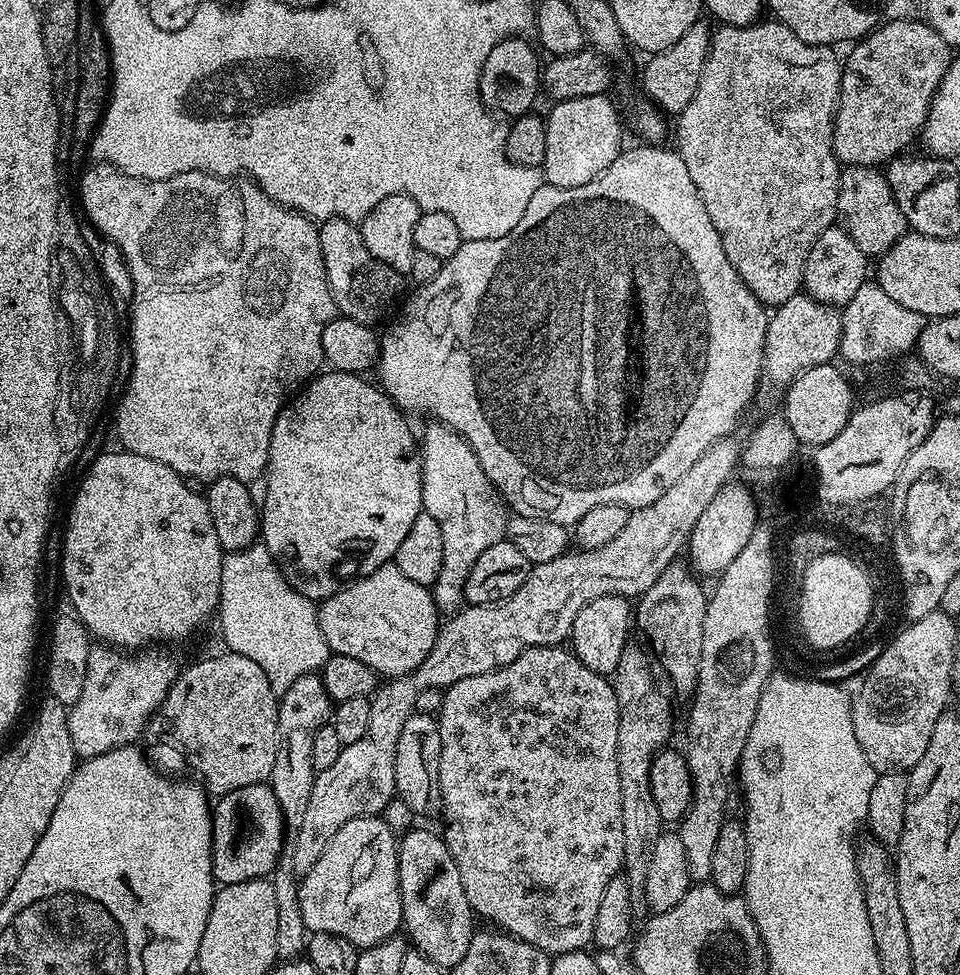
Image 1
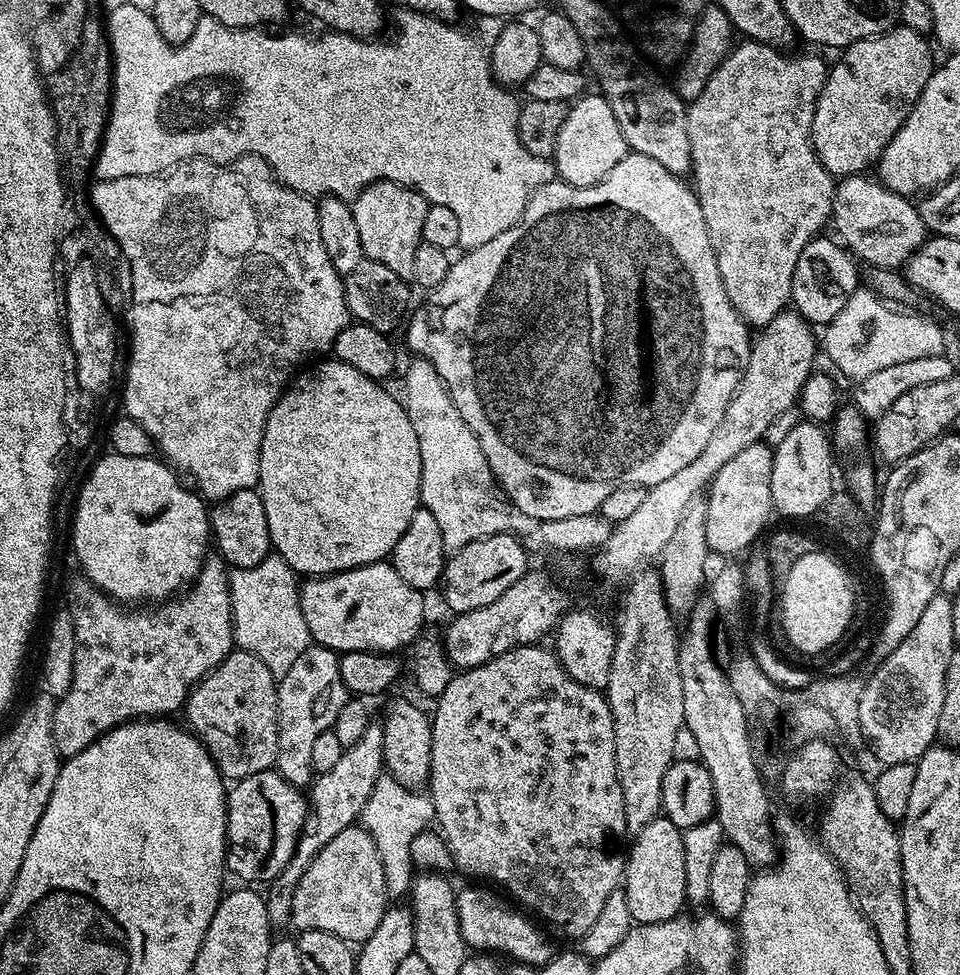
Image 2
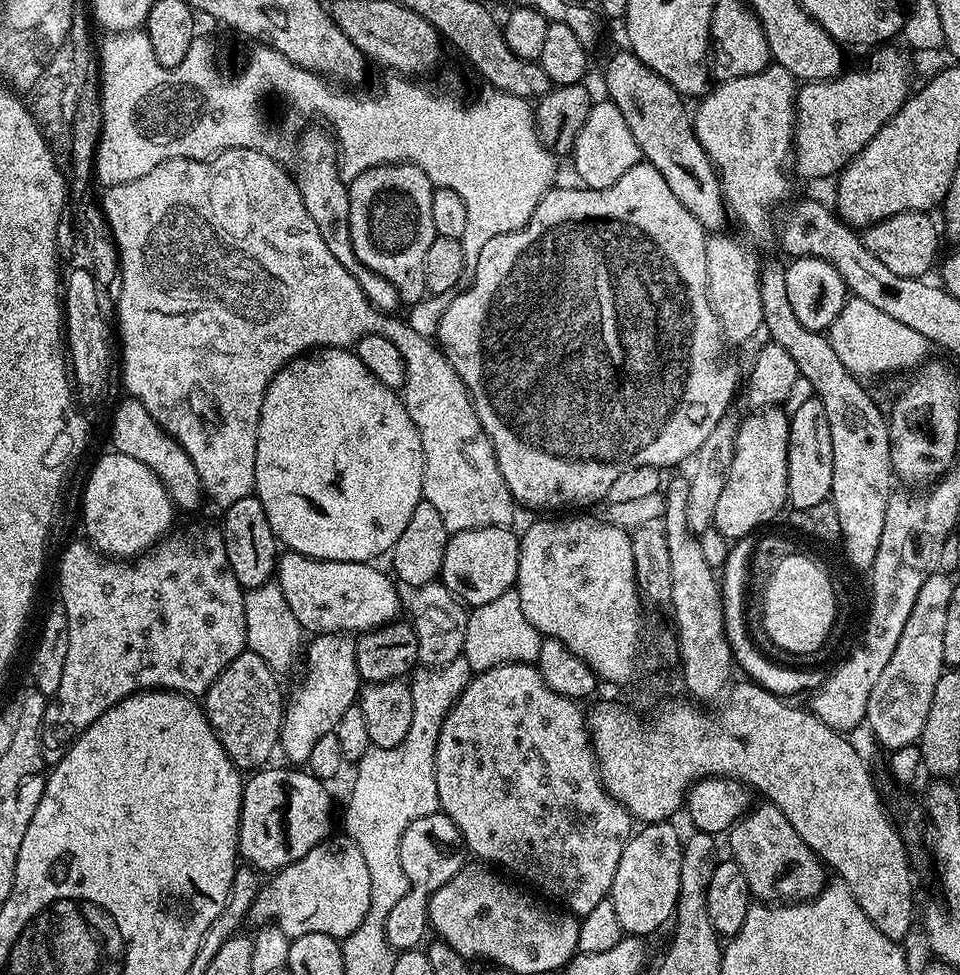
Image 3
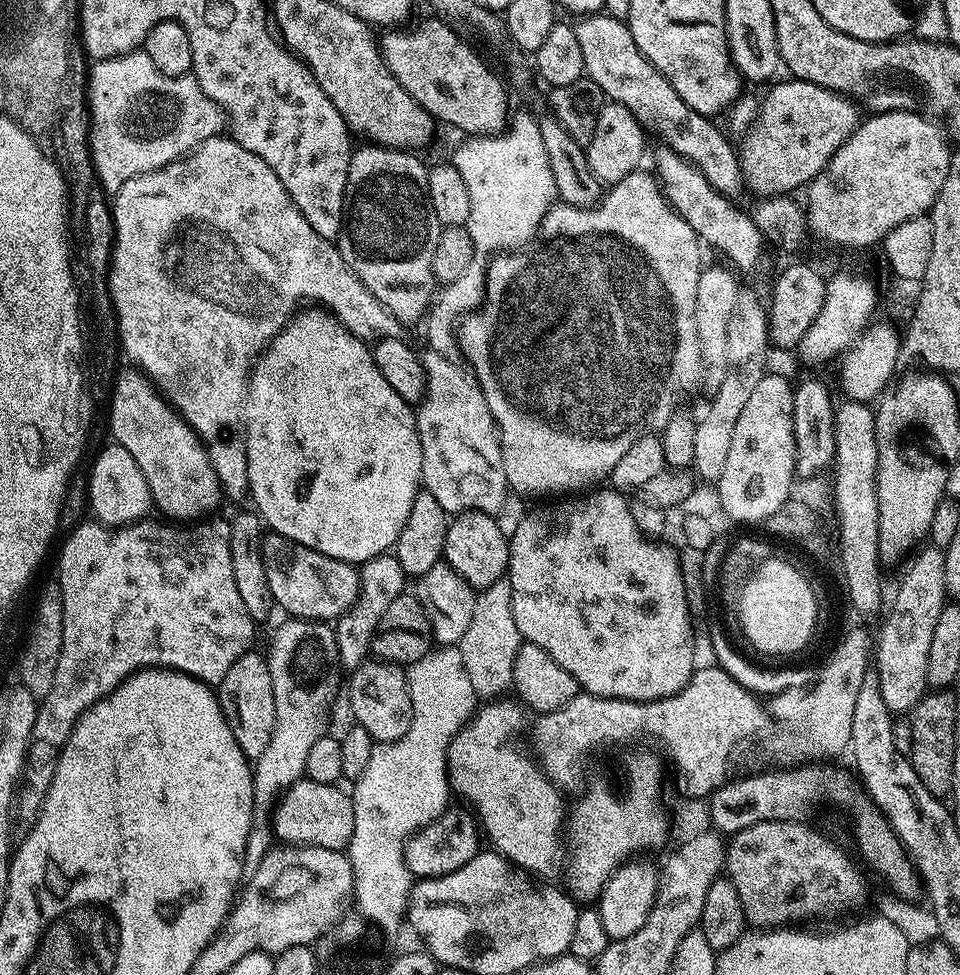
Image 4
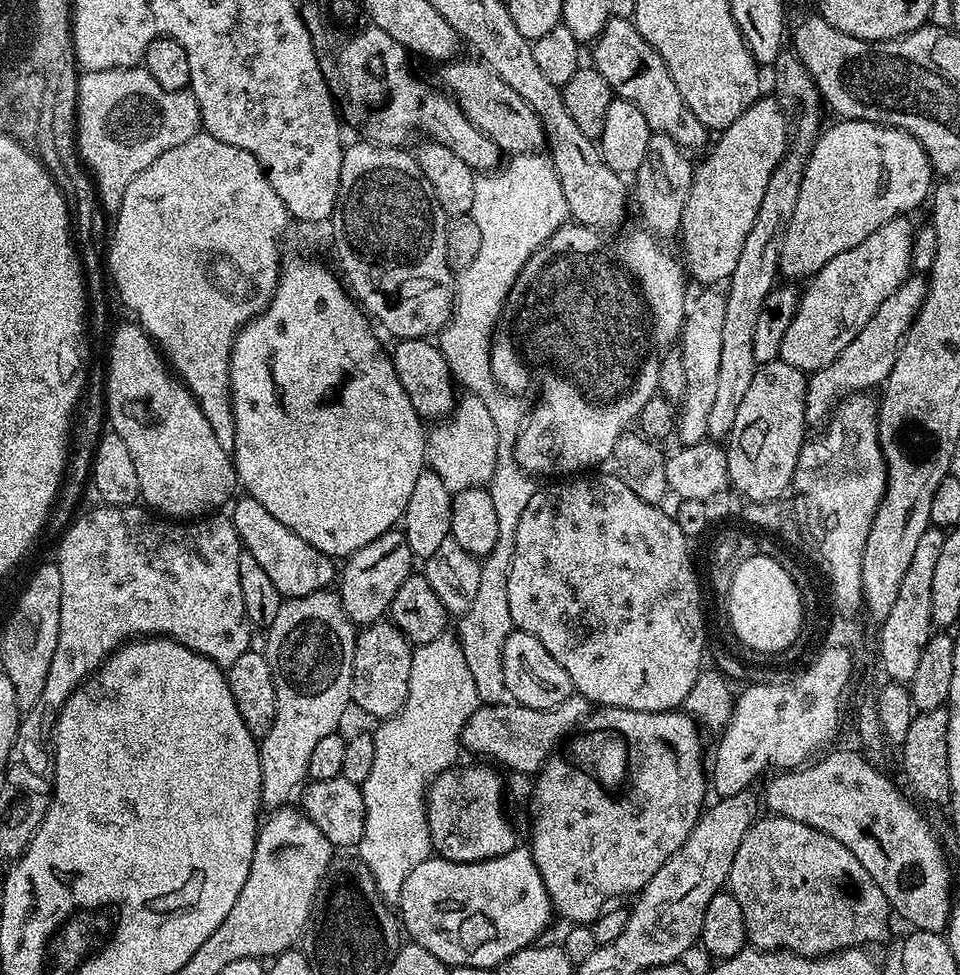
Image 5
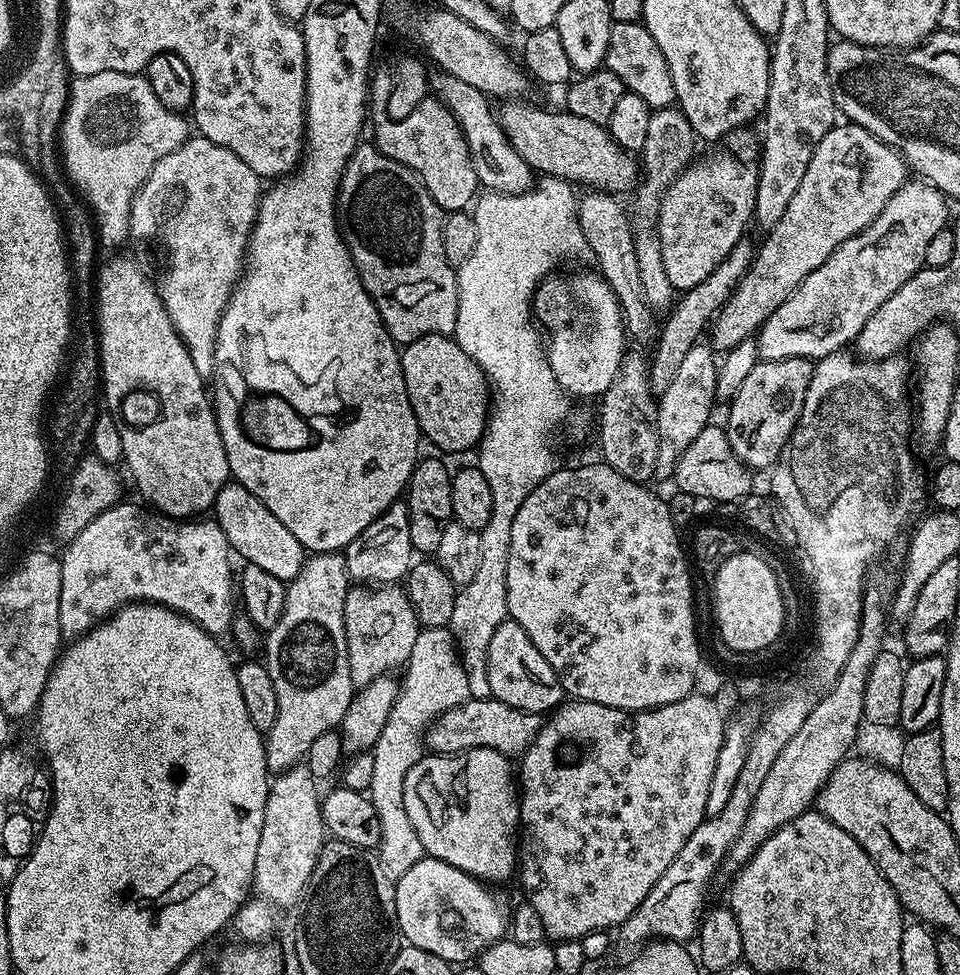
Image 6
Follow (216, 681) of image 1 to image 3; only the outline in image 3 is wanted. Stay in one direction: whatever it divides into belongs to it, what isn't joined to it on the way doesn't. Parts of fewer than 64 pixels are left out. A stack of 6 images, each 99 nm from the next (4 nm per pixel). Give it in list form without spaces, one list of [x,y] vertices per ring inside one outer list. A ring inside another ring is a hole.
[[[245,651],[238,658],[234,658],[234,662],[230,662],[230,666],[226,666],[220,671],[220,676],[214,681],[207,692],[204,693],[202,697],[202,707],[204,713],[208,716],[208,721],[210,726],[216,731],[217,738],[222,742],[222,746],[226,750],[226,754],[231,760],[236,763],[236,767],[241,770],[259,770],[269,763],[268,760],[272,756],[272,751],[275,753],[277,751],[278,745],[280,743],[280,727],[284,721],[284,706],[286,703],[285,693],[280,693],[280,684],[278,681],[277,673],[270,670],[270,666],[266,666],[266,662],[262,662],[262,658],[258,658],[258,654],[253,652]]]

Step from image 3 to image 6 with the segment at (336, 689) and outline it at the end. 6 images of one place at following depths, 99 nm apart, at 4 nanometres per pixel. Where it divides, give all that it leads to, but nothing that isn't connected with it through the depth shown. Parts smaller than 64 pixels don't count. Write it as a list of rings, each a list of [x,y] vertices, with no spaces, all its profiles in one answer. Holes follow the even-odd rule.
[[[407,503],[391,504],[381,516],[370,522],[370,526],[366,526],[366,530],[362,530],[362,534],[358,534],[358,538],[354,538],[354,542],[343,549],[342,555],[346,562],[348,579],[357,585],[383,586],[403,581],[414,563]]]

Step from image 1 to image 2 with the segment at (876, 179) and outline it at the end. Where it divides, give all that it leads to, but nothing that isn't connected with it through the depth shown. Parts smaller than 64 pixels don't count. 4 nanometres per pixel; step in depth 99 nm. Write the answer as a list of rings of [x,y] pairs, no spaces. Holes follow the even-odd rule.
[[[872,174],[846,176],[836,184],[830,224],[836,227],[839,243],[872,268],[903,269],[926,239],[919,207],[909,197],[894,194]]]

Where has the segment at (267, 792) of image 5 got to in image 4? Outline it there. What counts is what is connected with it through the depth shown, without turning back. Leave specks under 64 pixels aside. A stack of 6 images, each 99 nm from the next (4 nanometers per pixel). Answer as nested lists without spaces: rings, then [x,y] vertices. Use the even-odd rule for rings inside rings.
[[[285,619],[285,624],[276,628],[272,645],[266,651],[270,686],[274,686],[274,734],[270,746],[254,761],[252,770],[252,828],[246,838],[244,851],[243,879],[254,876],[262,858],[274,847],[274,833],[271,828],[271,815],[278,797],[291,784],[304,776],[306,757],[310,746],[325,735],[324,719],[328,707],[336,696],[336,687],[341,687],[342,669],[338,663],[340,655],[336,649],[336,633],[328,622]]]

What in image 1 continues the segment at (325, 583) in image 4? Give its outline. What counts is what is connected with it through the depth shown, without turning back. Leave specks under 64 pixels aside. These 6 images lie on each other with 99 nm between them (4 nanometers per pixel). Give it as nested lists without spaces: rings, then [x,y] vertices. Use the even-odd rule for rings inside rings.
[[[389,562],[369,576],[358,576],[347,586],[337,587],[331,594],[325,595],[318,604],[318,622],[329,653],[358,658],[358,662],[366,662],[366,666],[376,671],[377,677],[393,678],[410,675],[425,662],[440,631],[442,616],[436,607],[435,595],[425,585],[410,582],[410,578],[406,578],[394,562]]]

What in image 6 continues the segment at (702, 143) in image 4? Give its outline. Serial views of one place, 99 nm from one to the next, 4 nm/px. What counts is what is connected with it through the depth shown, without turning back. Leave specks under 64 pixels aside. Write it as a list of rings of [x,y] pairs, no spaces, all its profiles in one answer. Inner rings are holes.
[[[640,22],[613,23],[610,30],[610,46],[604,59],[607,71],[618,74],[622,78],[627,91],[638,94],[642,102],[653,110],[670,108],[676,104],[674,78],[670,78],[670,66],[666,66],[666,58],[662,58],[662,50],[658,50],[658,42],[654,42],[654,34],[644,28]]]

